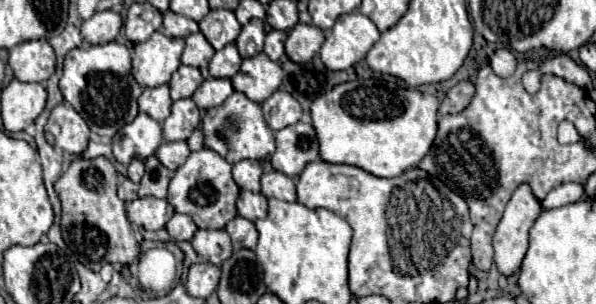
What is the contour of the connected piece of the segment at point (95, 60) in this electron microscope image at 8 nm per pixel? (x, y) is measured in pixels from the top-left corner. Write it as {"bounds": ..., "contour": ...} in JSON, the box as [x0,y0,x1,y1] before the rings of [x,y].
{"bounds":[60,42,140,136],"contour":[[[108,42],[102,46],[74,48],[66,54],[60,90],[66,102],[86,120],[90,130],[98,136],[114,136],[122,126],[130,124],[138,114],[140,86],[132,76],[130,52],[124,44]]]}

